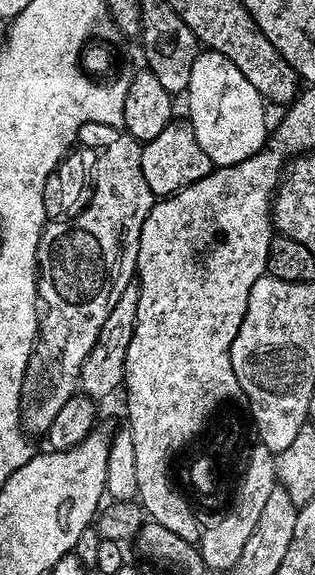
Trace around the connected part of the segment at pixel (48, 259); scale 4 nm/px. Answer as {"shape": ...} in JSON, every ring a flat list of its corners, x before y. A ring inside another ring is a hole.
{"shape":[[116,133,112,140,96,151,96,168,92,171,92,199,84,210,67,221,52,221,45,226,38,241,38,303,42,308,40,333,30,353,20,394,20,426,32,437,44,437,58,409,78,391,80,370,98,341,98,333,110,309,118,305,118,297,126,285,134,282,138,261,140,230,150,213,154,196,146,177,142,177,140,140,127,133]]}

